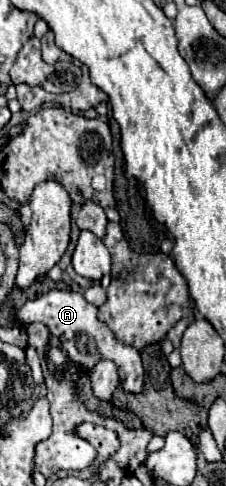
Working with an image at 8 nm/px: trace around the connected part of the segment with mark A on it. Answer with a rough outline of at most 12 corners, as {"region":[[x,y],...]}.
{"region":[[48,291],[16,311],[44,323],[68,359],[122,371],[126,393],[144,391],[142,357],[116,341],[98,309],[74,291]]}

